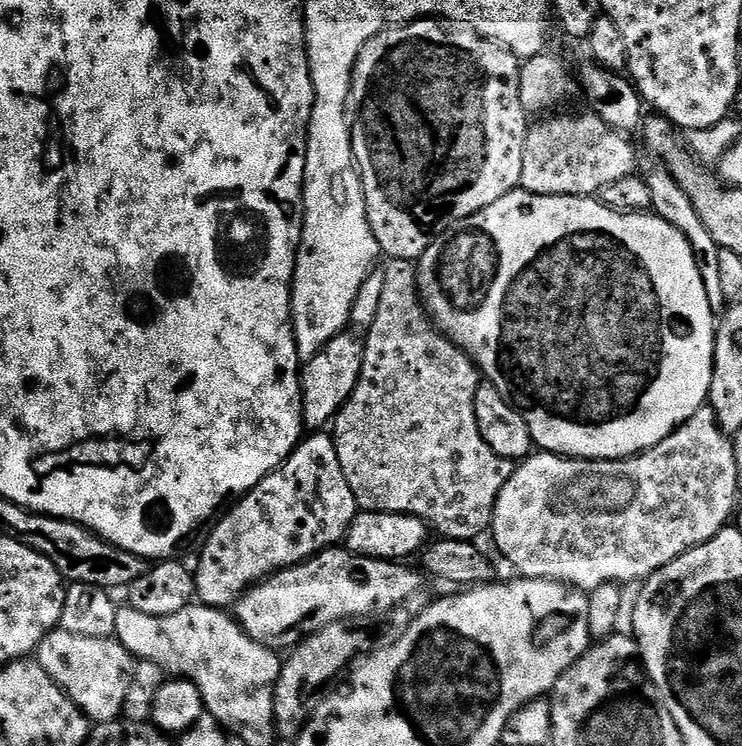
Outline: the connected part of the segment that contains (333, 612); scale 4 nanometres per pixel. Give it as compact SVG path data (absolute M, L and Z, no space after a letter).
M340 546L326 548L301 564L273 572L253 584L236 601L234 619L254 642L273 650L291 650L305 636L327 624L355 620L358 616L377 616L418 594L422 591L421 573L408 566L395 560L358 556Z

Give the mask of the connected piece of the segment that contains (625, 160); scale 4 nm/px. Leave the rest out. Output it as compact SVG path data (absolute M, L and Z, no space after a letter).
M552 114L547 118L540 120L531 125L528 129L528 140L525 143L525 154L522 157L522 178L520 188L525 192L533 192L539 196L586 196L595 197L606 186L610 186L610 182L618 182L618 178L626 178L633 175L637 171L636 168L636 148L631 144L629 137L618 129L612 128L599 116L587 114L587 116L556 116L560 114Z

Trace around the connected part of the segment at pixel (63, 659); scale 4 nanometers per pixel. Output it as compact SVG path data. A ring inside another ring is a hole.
M63 630L48 632L34 653L50 678L67 694L80 711L96 724L108 724L124 711L126 690L130 690L134 657L113 638L82 638Z

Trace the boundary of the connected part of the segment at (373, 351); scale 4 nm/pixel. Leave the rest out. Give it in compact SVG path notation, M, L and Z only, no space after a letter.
M388 260L383 265L386 274L386 283L382 299L378 306L378 314L374 314L374 322L367 325L366 339L364 340L364 361L362 374L358 378L358 386L354 386L354 394L342 406L334 421L334 439L338 450L338 462L342 466L342 474L350 486L356 499L356 506L362 512L397 512L407 516L417 516L424 521L433 533L449 540L475 541L489 531L492 523L492 511L498 502L498 494L502 494L502 486L506 486L514 471L513 461L500 457L486 444L486 440L479 433L478 422L475 420L475 394L482 383L481 373L473 359L463 348L456 347L449 337L445 336L430 319L420 299L420 282L418 268L410 260Z

